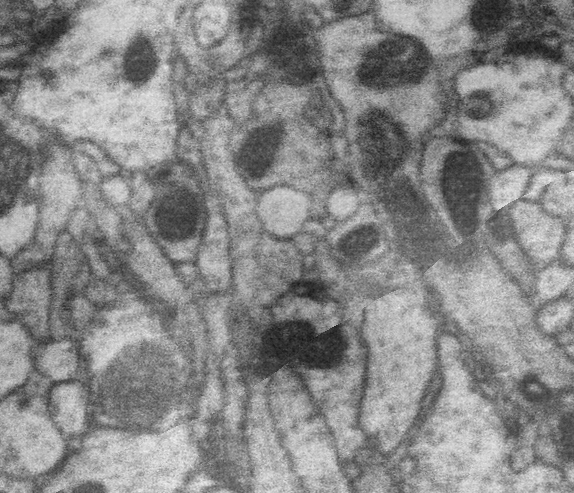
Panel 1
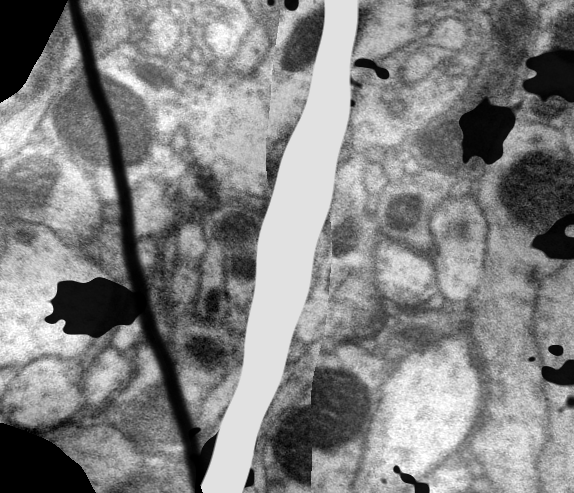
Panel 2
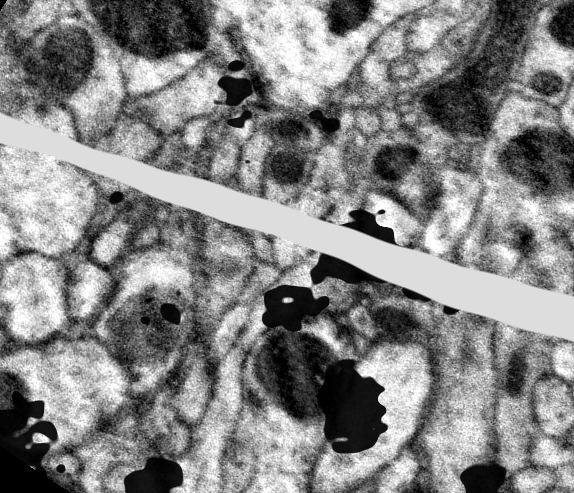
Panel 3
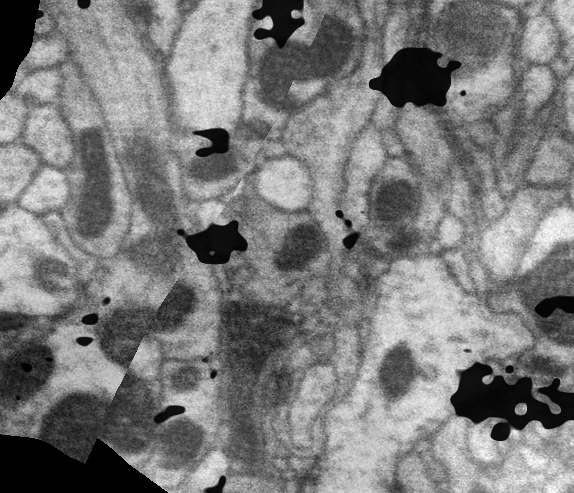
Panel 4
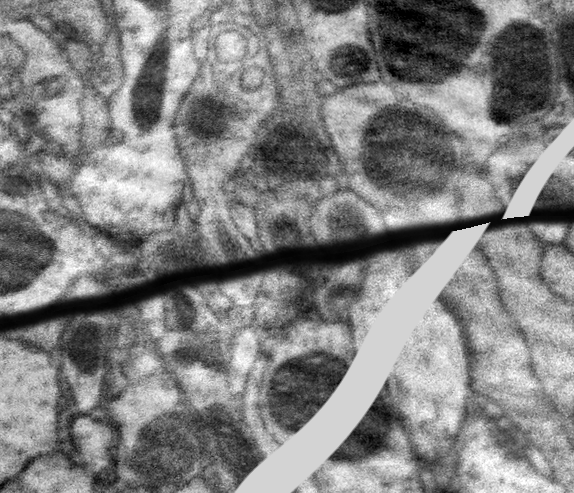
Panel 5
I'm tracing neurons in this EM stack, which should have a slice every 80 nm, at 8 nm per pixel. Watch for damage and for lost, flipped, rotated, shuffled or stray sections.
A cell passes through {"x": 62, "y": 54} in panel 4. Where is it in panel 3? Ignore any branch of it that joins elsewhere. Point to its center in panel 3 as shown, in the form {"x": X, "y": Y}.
{"x": 530, "y": 483}

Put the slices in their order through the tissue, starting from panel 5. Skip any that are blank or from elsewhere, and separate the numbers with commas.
5, 2, 3, 4, 1

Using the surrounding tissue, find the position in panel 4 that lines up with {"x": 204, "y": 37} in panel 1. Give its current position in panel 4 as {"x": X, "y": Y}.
{"x": 329, "y": 370}

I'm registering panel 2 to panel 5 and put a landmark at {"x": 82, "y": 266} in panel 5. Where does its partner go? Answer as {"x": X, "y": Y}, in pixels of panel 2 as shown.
{"x": 157, "y": 179}

